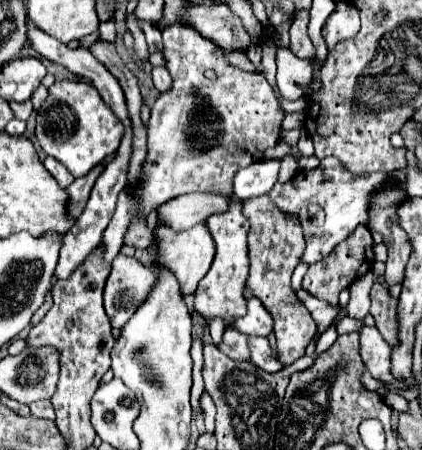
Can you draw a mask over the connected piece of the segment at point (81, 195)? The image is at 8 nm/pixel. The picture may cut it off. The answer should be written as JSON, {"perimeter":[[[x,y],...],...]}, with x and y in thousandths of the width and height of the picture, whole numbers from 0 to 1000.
{"perimeter":[[[244,362],[225,367],[201,393],[187,393],[178,398],[164,416],[159,416],[159,429],[164,429],[164,473],[168,482],[187,482],[197,473],[197,447],[206,451],[211,442],[211,429],[230,402],[230,393],[239,389],[239,380],[249,376]]]}

